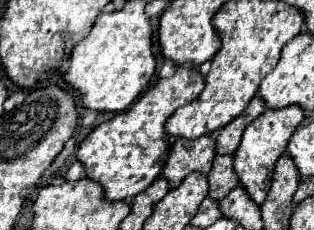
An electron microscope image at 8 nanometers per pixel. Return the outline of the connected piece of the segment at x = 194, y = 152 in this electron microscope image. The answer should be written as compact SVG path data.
M204 134L196 140L176 138L176 142L168 152L168 164L164 166L162 176L168 178L170 188L176 188L194 170L208 174L214 156L216 156L216 140L212 134Z

